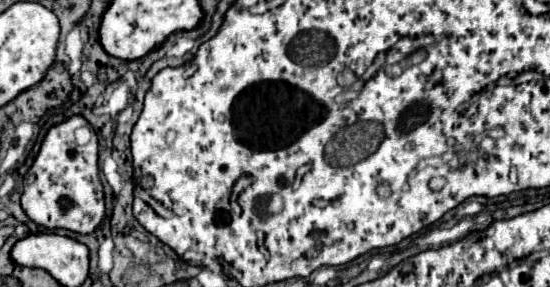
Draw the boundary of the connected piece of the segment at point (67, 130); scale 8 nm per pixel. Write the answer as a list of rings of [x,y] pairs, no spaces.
[[[71,116],[63,124],[53,126],[41,144],[41,150],[29,174],[25,176],[21,206],[37,226],[49,230],[63,228],[77,234],[91,234],[105,216],[105,194],[99,180],[97,164],[97,136],[93,134],[87,146],[77,146],[75,130],[81,126],[87,126],[87,120],[83,116]]]

